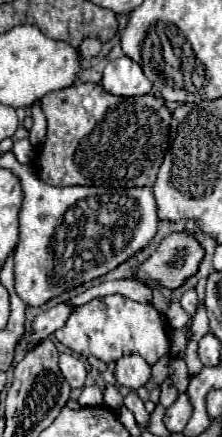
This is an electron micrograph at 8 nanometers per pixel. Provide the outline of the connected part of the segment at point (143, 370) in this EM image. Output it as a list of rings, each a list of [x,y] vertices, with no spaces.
[[[131,354],[117,360],[115,380],[119,386],[137,390],[149,382],[149,376],[151,376],[151,366],[141,356]]]

